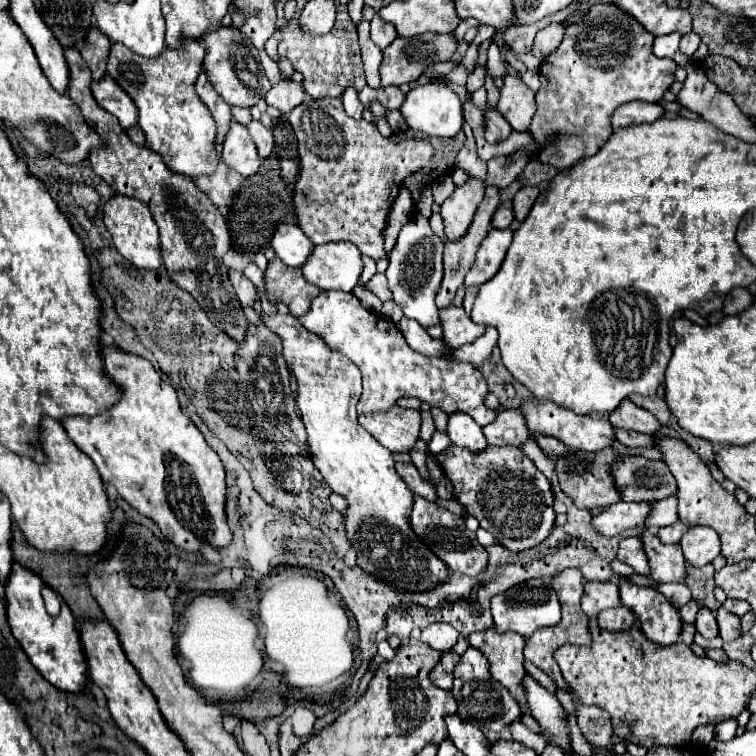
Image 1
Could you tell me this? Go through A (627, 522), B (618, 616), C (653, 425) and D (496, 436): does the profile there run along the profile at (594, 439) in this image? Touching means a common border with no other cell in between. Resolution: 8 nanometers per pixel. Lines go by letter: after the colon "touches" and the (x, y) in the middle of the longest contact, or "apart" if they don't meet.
A: apart
B: apart
C: touches (610, 422)
D: touches (525, 421)

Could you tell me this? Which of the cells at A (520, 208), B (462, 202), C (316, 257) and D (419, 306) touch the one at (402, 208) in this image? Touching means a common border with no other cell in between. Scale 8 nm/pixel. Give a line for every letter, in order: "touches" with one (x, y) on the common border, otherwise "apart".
A: apart
B: apart
C: apart
D: touches (399, 232)

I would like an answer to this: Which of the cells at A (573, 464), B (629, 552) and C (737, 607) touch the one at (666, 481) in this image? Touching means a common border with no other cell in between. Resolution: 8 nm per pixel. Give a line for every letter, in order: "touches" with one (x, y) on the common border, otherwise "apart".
A: touches (613, 479)
B: apart
C: apart

